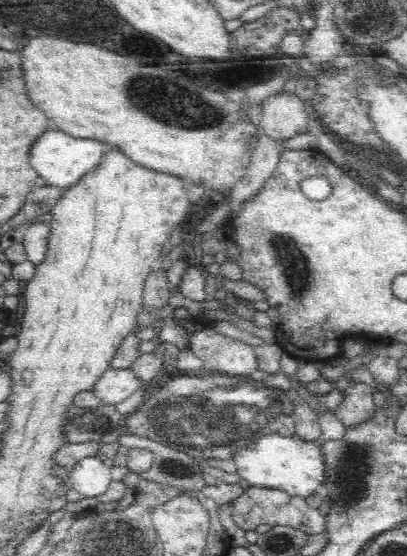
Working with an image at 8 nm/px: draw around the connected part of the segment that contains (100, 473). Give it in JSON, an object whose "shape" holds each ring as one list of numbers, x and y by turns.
{"shape":[[96,456,77,461,68,470,71,487,83,497,98,497,106,493,113,480,110,477,110,468]]}

